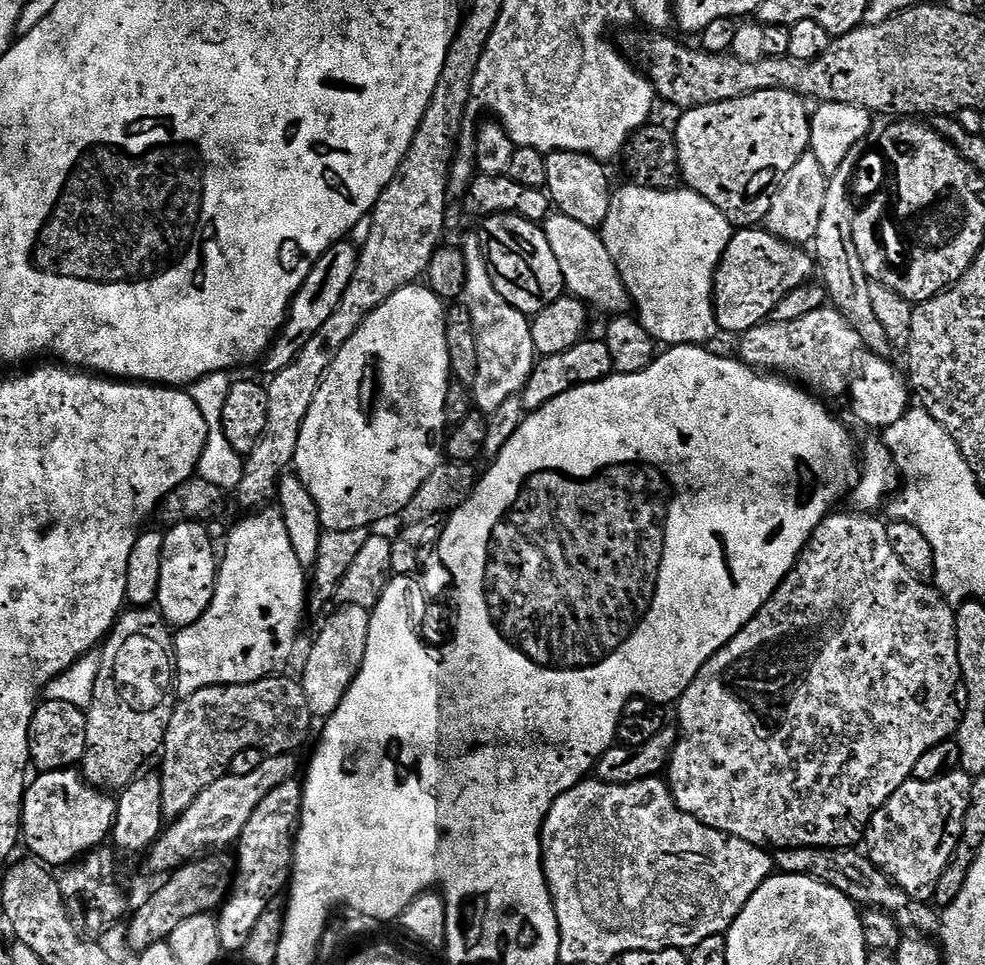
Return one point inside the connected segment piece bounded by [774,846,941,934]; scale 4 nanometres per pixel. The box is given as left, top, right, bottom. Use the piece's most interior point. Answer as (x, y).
(853, 873)

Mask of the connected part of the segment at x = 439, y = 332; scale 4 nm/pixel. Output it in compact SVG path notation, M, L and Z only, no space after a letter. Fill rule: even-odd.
M419 283L407 284L402 290L390 294L390 298L386 298L386 302L382 302L382 306L378 306L378 310L374 310L366 317L362 326L358 326L358 330L350 338L350 342L346 342L346 346L342 346L342 350L338 350L338 358L334 358L330 370L326 370L326 374L318 386L318 394L314 394L314 402L310 402L310 414L306 414L306 422L302 422L302 434L298 434L298 446L294 461L294 472L305 484L310 496L314 498L325 529L371 529L372 524L386 519L387 516L399 517L403 513L404 507L414 498L414 494L418 494L422 482L426 482L426 478L430 478L430 474L442 463L442 449L446 444L446 429L449 427L446 418L446 394L448 385L454 380L450 366L450 350L446 350L445 311L445 301L441 300L431 288L421 286Z

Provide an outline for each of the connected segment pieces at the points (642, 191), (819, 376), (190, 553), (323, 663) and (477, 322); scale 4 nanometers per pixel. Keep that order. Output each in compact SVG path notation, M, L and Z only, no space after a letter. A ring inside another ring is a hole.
M631 182L625 185L625 188L617 187L613 191L602 235L606 250L610 250L610 258L614 258L616 269L628 288L634 308L637 308L640 324L646 326L649 334L664 346L711 345L711 340L718 336L716 311L712 305L712 281L716 279L716 267L720 265L732 237L732 223L715 206L706 202L706 198L687 187L663 192Z
M831 306L813 310L794 322L769 319L743 333L739 340L738 356L745 364L765 374L779 374L824 398L844 396L849 391L862 352L862 341L856 327Z
M191 520L173 524L164 532L162 546L162 578L158 582L156 604L169 625L182 629L198 622L210 606L216 589L218 552L212 549L214 537L203 523Z
M353 604L337 607L337 612L325 622L308 652L308 661L304 664L302 683L306 690L306 702L310 702L313 717L327 718L338 710L346 690L354 682L362 662L366 658L366 638L370 638L369 609Z
M470 233L462 241L462 247L466 258L466 290L462 302L470 310L470 318L474 318L474 330L478 338L478 378L470 387L475 407L490 414L498 410L502 402L519 397L538 357L529 317L510 306L510 302L498 294L494 278L490 278L481 233Z

